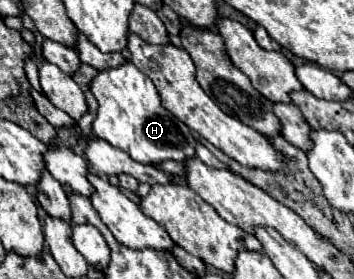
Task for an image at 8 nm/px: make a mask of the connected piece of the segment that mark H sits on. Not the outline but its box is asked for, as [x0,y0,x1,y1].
[90,62,194,164]

